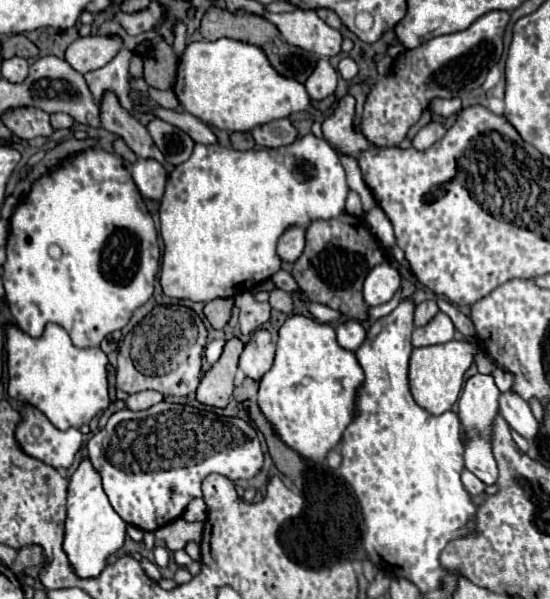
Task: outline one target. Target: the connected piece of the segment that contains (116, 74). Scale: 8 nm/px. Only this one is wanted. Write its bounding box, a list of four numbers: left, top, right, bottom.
[85,48,137,116]

